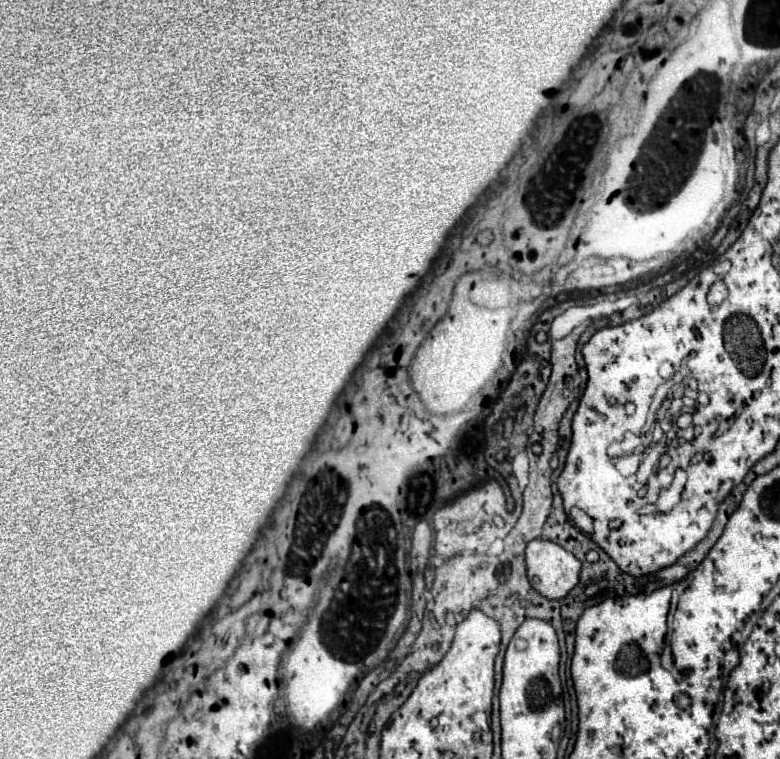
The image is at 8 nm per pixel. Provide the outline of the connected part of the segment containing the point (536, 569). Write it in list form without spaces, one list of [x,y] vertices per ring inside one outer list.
[[[531,540],[525,562],[531,586],[547,600],[565,598],[579,582],[581,562],[551,540]]]

